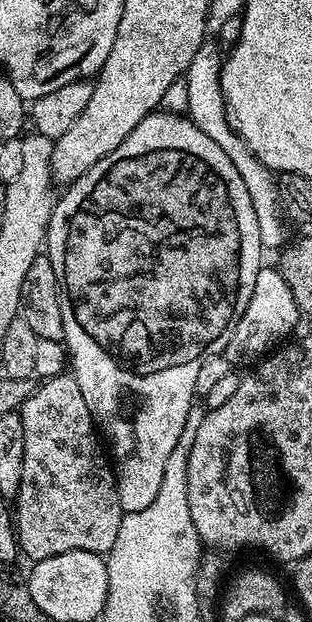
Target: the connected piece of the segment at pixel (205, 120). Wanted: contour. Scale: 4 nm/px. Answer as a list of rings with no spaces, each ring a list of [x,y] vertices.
[[[205,40],[201,48],[197,48],[197,53],[191,59],[187,73],[183,77],[187,98],[188,111],[186,110],[186,113],[188,118],[201,129],[201,132],[221,145],[222,150],[229,156],[229,160],[232,160],[234,168],[241,175],[241,180],[249,189],[250,200],[253,202],[254,211],[257,212],[258,228],[264,247],[269,250],[271,248],[277,250],[284,245],[286,239],[281,226],[283,216],[280,210],[278,185],[274,180],[274,173],[256,159],[255,154],[248,148],[243,138],[228,124],[227,109],[224,106],[224,96],[220,84],[222,59],[222,51],[219,52],[218,46],[211,40]]]

